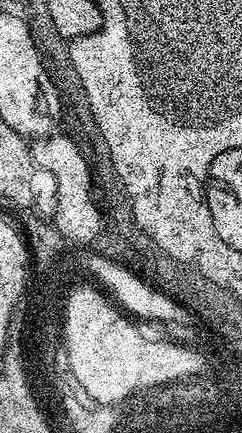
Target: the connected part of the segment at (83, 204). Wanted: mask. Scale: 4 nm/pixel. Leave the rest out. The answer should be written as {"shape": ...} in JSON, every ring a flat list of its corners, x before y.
{"shape":[[54,132,48,137,38,138,32,143,33,155,39,164,43,164,43,168,47,168,47,172,51,172,51,176,55,176,57,181,57,210,51,219,52,223,56,226,58,232,62,234,66,243,73,244,73,242,78,242,81,246,87,244,89,246,102,237,103,210,95,197,95,179,91,173,90,159,88,157,85,159,81,155,80,148,72,142,74,139,72,137,69,138,64,138,61,132]]}

